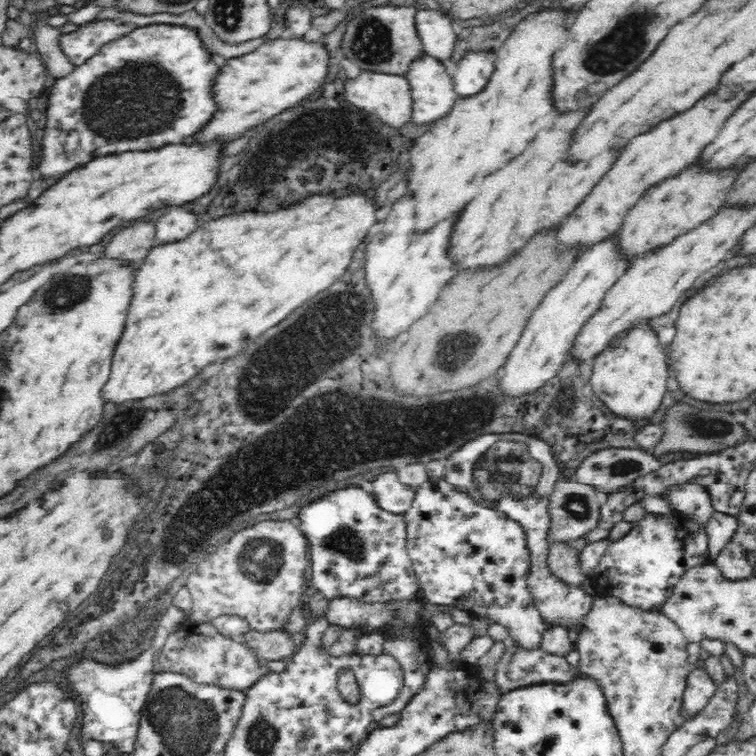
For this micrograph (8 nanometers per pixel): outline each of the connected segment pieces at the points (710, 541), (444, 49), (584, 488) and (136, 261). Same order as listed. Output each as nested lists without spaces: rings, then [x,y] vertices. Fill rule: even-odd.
[[[715,512],[704,526],[707,535],[708,560],[714,562],[734,537],[738,521],[724,513]]]
[[[420,10],[416,26],[421,36],[425,55],[436,60],[446,60],[454,54],[456,32],[452,20],[436,10]]]
[[[565,478],[558,480],[551,496],[550,542],[579,539],[585,537],[591,530],[597,529],[601,517],[601,506],[604,502],[603,498],[602,493],[593,486],[578,481],[568,481]]]
[[[138,222],[112,236],[106,244],[103,258],[120,261],[136,270],[140,268],[140,260],[144,260],[140,256],[146,256],[154,244],[154,226],[148,222]]]

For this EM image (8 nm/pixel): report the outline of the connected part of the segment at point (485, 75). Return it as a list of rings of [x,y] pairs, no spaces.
[[[470,52],[465,54],[457,65],[458,68],[451,77],[454,91],[458,93],[459,98],[462,96],[464,99],[484,90],[490,80],[490,74],[494,72],[494,56],[488,52]]]

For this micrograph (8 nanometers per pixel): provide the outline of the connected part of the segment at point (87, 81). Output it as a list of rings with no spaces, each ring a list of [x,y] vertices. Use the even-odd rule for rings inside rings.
[[[178,24],[136,26],[125,36],[108,40],[89,60],[76,65],[66,76],[55,79],[56,83],[48,90],[48,128],[42,140],[44,156],[40,172],[52,178],[60,178],[88,160],[102,156],[104,152],[158,148],[160,144],[196,136],[212,122],[212,117],[219,111],[215,88],[223,69],[222,62],[221,58],[206,48],[196,28]]]

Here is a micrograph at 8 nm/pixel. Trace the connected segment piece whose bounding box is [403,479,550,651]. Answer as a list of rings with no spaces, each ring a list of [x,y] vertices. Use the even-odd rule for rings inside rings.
[[[444,479],[430,482],[423,482],[419,489],[415,492],[415,497],[411,507],[403,514],[407,524],[407,550],[408,555],[413,563],[413,570],[416,577],[418,577],[419,585],[421,586],[422,596],[425,602],[430,602],[433,605],[444,605],[450,608],[456,608],[462,611],[468,611],[474,616],[484,616],[488,607],[492,607],[492,622],[499,623],[506,627],[508,630],[508,641],[512,645],[516,645],[525,651],[540,650],[543,643],[543,636],[545,630],[550,624],[544,621],[540,611],[536,607],[533,600],[532,593],[528,589],[528,574],[529,574],[529,552],[526,548],[525,534],[522,531],[522,527],[516,520],[509,519],[507,515],[498,510],[491,508],[484,508],[482,505],[472,502],[472,499],[468,498],[468,495],[460,494],[460,492],[453,490],[453,487],[444,481]]]

